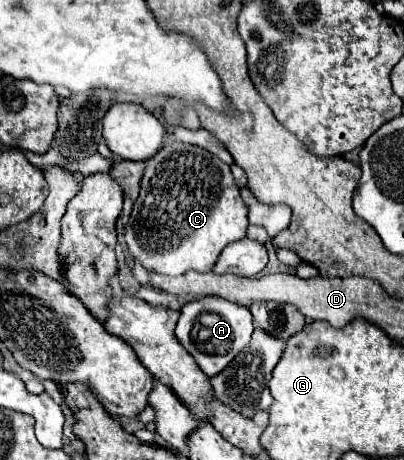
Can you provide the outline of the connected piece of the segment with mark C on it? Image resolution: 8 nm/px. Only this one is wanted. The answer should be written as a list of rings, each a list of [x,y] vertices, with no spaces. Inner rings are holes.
[[[170,139],[150,161],[140,181],[140,195],[134,203],[126,225],[126,243],[130,253],[148,269],[162,275],[182,275],[186,271],[212,271],[220,251],[238,239],[246,237],[248,207],[234,183],[230,167],[206,149]]]

